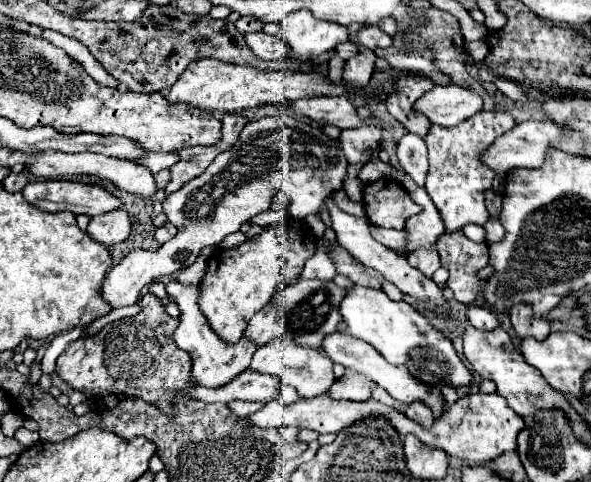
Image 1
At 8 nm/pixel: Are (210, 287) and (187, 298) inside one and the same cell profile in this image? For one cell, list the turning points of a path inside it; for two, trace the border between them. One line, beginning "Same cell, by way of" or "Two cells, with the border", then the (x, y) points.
Two cells, with the border (199, 286), (200, 295), (197, 303), (213, 331), (223, 341), (232, 344), (239, 343), (244, 337)

